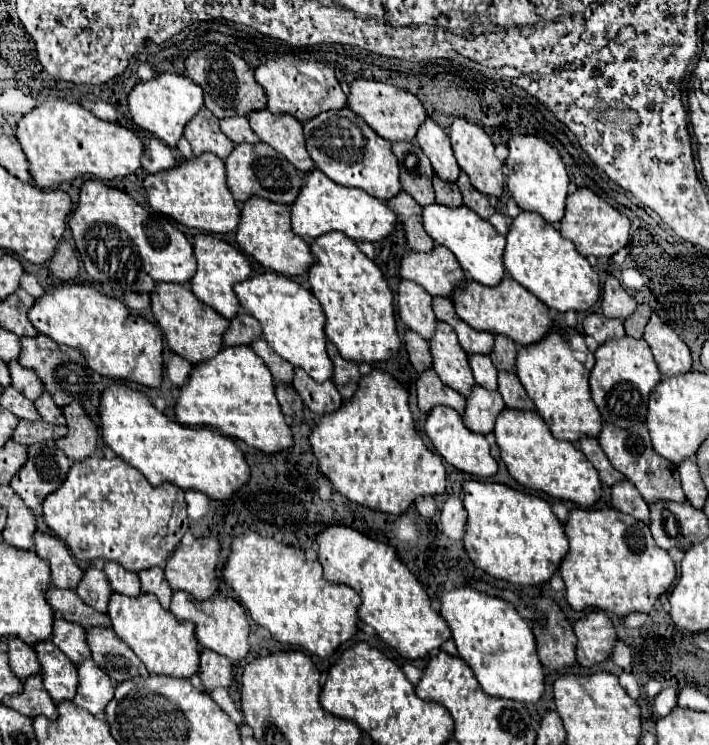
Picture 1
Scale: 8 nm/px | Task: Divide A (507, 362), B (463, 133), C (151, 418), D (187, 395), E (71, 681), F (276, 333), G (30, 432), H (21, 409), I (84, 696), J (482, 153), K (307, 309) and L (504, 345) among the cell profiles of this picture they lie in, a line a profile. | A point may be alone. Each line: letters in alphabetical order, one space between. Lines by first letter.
A L
B J
C
D
E
F K
G
H
I

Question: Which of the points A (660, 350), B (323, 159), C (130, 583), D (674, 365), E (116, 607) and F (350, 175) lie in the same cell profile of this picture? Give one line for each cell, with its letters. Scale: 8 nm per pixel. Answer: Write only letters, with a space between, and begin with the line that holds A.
A D
B F
C
E

